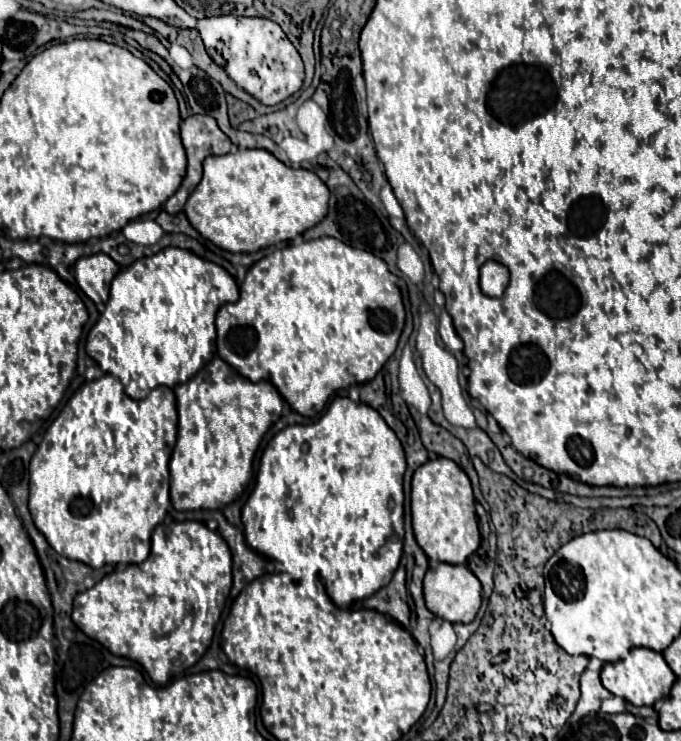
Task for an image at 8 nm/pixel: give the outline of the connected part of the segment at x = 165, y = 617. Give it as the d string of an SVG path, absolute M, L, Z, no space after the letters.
M192 520L158 524L152 532L150 556L142 564L130 564L126 570L118 570L104 576L96 586L78 594L74 598L72 620L86 636L98 640L112 654L142 664L152 682L166 684L204 656L204 652L212 642L214 626L220 620L222 608L226 604L224 600L230 588L232 588L232 554L220 534Z

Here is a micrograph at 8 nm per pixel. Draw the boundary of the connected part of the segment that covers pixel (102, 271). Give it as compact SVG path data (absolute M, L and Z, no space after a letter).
M108 254L82 256L74 264L74 278L80 290L92 302L106 302L110 294L110 282L118 272L118 264Z

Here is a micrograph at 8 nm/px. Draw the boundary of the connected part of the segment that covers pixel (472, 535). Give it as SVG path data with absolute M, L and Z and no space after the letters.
M448 458L422 464L412 476L412 524L416 542L430 560L466 564L466 558L480 546L476 520L476 498L466 472Z

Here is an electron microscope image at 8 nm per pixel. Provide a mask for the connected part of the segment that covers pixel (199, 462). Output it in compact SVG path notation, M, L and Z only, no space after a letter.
M212 358L192 380L174 388L178 404L178 442L170 456L170 500L176 510L220 510L230 504L252 478L252 460L264 432L282 414L282 396L266 380L250 382L222 358Z

